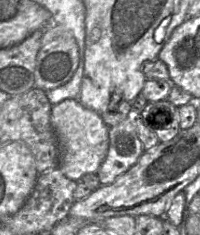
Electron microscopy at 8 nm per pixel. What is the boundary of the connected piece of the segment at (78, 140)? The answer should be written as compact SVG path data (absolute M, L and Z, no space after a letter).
M64 99L52 105L50 119L58 138L59 168L64 175L78 181L86 173L97 172L109 147L109 127L102 116L84 106L78 99Z

